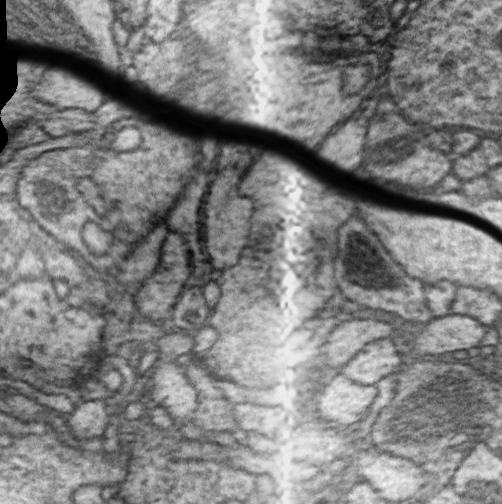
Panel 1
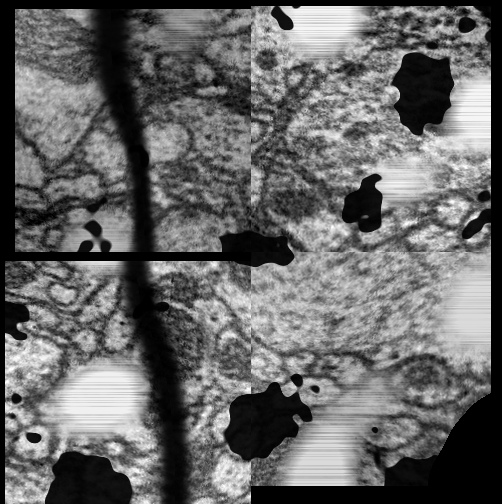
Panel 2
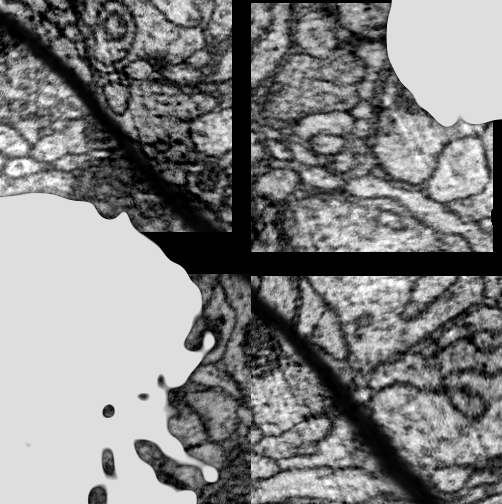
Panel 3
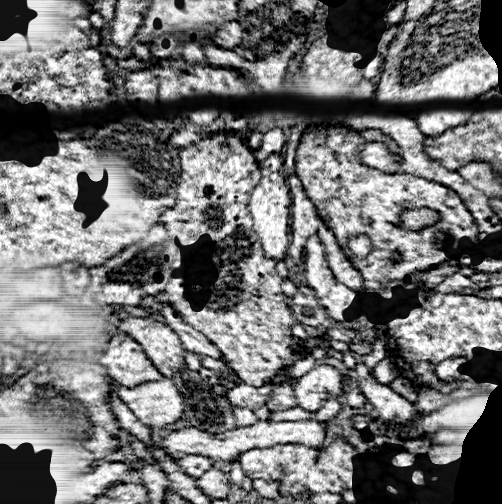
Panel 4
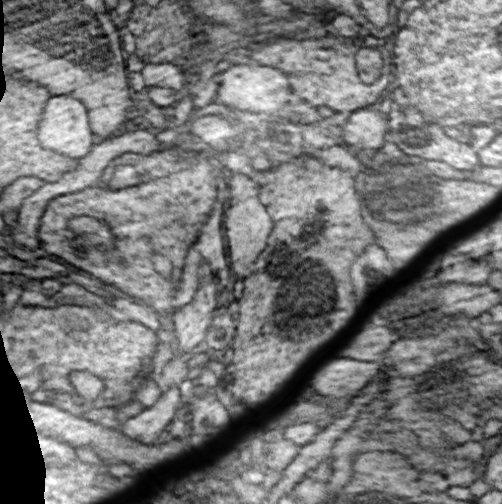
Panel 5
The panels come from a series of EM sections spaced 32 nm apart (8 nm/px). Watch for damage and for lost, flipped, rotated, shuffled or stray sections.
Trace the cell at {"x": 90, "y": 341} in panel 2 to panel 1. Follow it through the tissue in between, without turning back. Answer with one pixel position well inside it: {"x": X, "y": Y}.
{"x": 123, "y": 307}

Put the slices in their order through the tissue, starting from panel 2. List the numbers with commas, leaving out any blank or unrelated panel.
2, 1, 4, 5, 3

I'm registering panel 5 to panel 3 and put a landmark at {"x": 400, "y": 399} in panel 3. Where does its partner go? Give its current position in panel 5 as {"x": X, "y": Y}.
{"x": 135, "y": 332}

